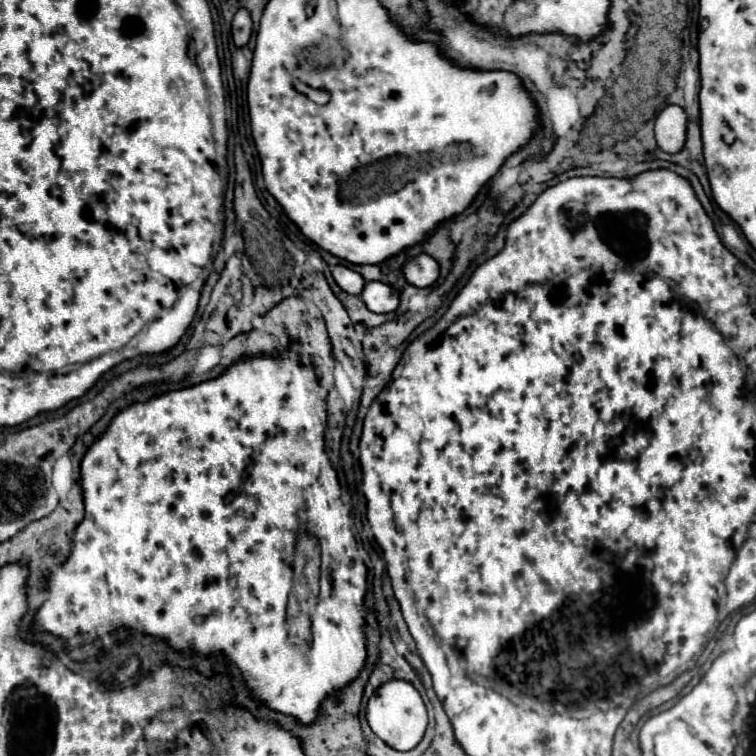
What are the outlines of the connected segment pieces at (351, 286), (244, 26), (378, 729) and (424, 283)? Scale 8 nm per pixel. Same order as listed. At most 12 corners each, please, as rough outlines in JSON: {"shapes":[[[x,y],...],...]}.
{"shapes":[[[345,265],[333,267],[333,279],[343,291],[361,295],[365,279]],[[247,9],[233,17],[231,35],[237,47],[251,39],[251,17]],[[389,681],[367,705],[373,733],[411,751],[427,707],[407,681]],[[421,253],[405,263],[405,279],[429,287],[439,277],[439,263]]]}

